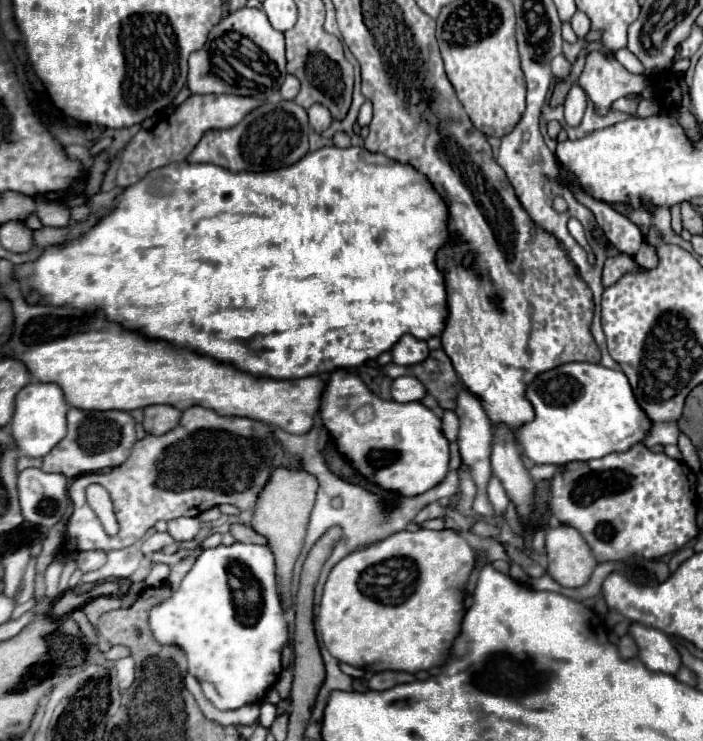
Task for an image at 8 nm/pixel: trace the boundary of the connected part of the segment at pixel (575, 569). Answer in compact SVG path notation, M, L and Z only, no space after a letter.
M558 524L546 532L548 574L566 588L580 588L590 580L596 560L590 546L572 526Z

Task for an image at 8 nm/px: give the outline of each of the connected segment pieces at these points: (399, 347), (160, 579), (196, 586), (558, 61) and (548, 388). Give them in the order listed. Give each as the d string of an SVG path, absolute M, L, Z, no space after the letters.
M404 334L396 346L392 348L392 356L394 356L394 362L400 364L400 366L412 366L412 364L418 364L422 362L426 356L428 356L428 346L424 340L418 340L414 338L412 334Z
M152 564L150 566L150 574L146 578L146 584L148 586L158 586L158 584L164 584L168 580L168 564Z
M234 542L232 546L216 546L216 548L210 548L210 550L204 550L192 570L186 574L186 578L182 580L180 588L168 598L168 600L162 600L160 604L156 604L152 610L150 610L150 632L154 636L154 640L162 646L178 646L184 650L186 658L188 658L188 670L190 674L200 682L202 686L202 692L204 696L218 708L218 710L238 710L246 704L258 704L266 698L268 694L268 688L276 684L276 680L280 678L280 672L282 672L282 662L280 662L280 656L282 656L282 648L288 640L288 630L286 630L286 620L284 620L284 610L282 610L282 604L280 604L280 596L276 592L276 578L274 578L274 556L270 552L268 546L256 546L256 544L242 544L242 542Z
M556 56L552 60L552 74L554 74L556 84L560 84L562 80L566 80L570 76L570 72L572 72L572 64L564 56Z
M568 362L558 368L546 370L530 382L530 386L526 388L526 398L530 400L536 416L532 422L526 422L518 428L518 444L534 464L564 466L576 460L592 460L612 452L624 452L630 446L642 442L652 426L650 420L642 416L642 408L638 408L638 402L634 400L626 374L620 370L604 368L602 364Z

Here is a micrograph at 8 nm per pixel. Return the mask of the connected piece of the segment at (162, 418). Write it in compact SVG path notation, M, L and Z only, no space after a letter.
M148 406L144 410L144 430L148 434L166 434L170 428L174 428L180 420L180 410L174 406Z

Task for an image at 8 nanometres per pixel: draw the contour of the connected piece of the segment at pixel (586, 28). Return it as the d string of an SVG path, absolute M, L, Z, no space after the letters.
M576 12L570 24L572 24L576 36L578 36L580 40L586 40L586 36L588 36L588 32L590 32L590 20L588 20L588 16L586 16L584 12Z

